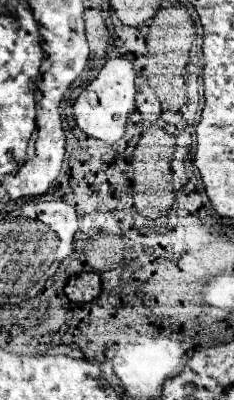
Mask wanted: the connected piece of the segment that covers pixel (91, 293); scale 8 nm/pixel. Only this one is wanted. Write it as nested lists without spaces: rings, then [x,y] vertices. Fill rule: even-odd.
[[[82,272],[68,280],[64,292],[70,298],[70,302],[74,302],[74,304],[92,302],[102,292],[102,280],[96,272]]]

